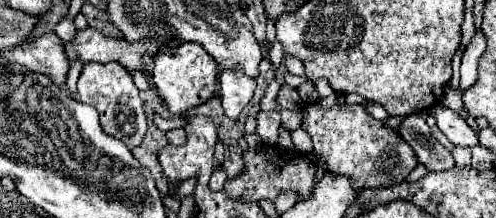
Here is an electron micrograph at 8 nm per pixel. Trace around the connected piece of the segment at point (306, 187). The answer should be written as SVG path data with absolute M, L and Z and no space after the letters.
M259 146L259 148L247 148L243 152L245 170L225 182L225 192L233 198L253 198L253 202L261 198L277 198L281 190L293 190L299 194L299 200L309 198L309 194L315 188L315 172L317 166L309 160L303 152L291 152L279 146Z

